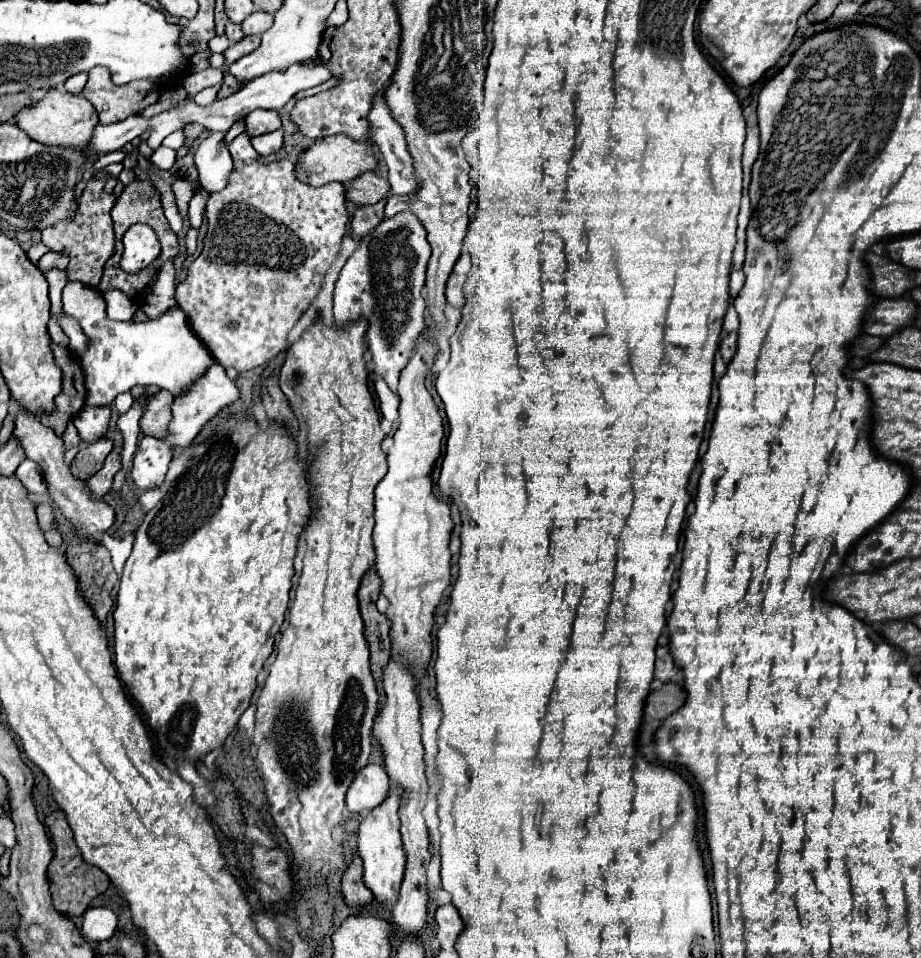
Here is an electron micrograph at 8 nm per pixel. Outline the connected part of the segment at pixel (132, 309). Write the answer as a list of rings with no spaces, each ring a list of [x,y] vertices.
[[[110,289],[102,293],[102,297],[108,305],[108,317],[114,321],[130,321],[138,309],[136,303],[126,293],[120,293],[118,289]]]

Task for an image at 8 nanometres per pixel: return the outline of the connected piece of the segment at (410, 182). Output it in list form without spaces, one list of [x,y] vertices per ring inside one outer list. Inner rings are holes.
[[[380,95],[374,97],[372,111],[368,115],[370,137],[378,145],[388,165],[390,191],[394,195],[410,195],[418,187],[414,177],[412,157],[406,149],[406,137],[402,127],[390,117],[390,111]]]

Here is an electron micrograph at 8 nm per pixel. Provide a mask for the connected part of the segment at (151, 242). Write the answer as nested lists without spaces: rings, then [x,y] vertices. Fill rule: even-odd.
[[[132,225],[124,235],[122,269],[126,273],[138,273],[148,267],[160,253],[158,237],[148,225]]]

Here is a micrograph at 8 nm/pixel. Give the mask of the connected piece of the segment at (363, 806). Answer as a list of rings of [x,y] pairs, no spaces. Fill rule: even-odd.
[[[368,763],[354,777],[346,795],[346,805],[352,813],[368,813],[386,799],[388,787],[390,785],[384,767]]]

